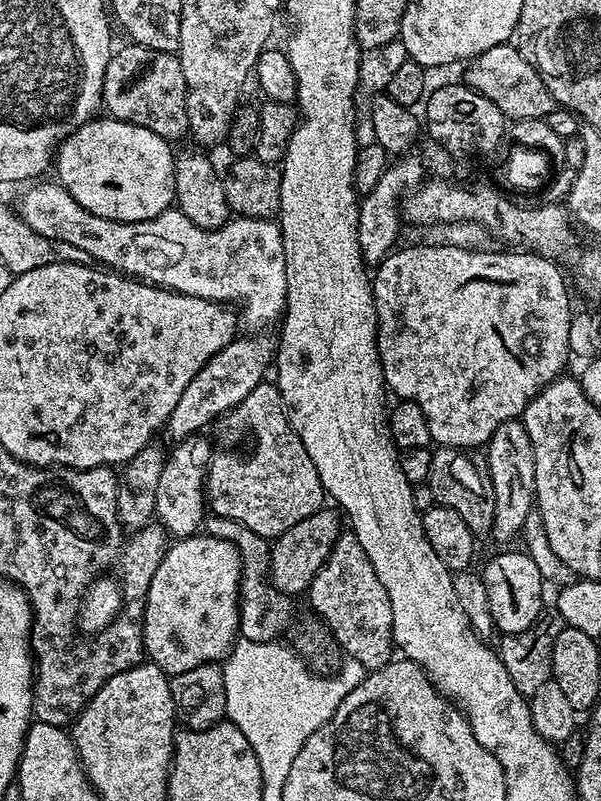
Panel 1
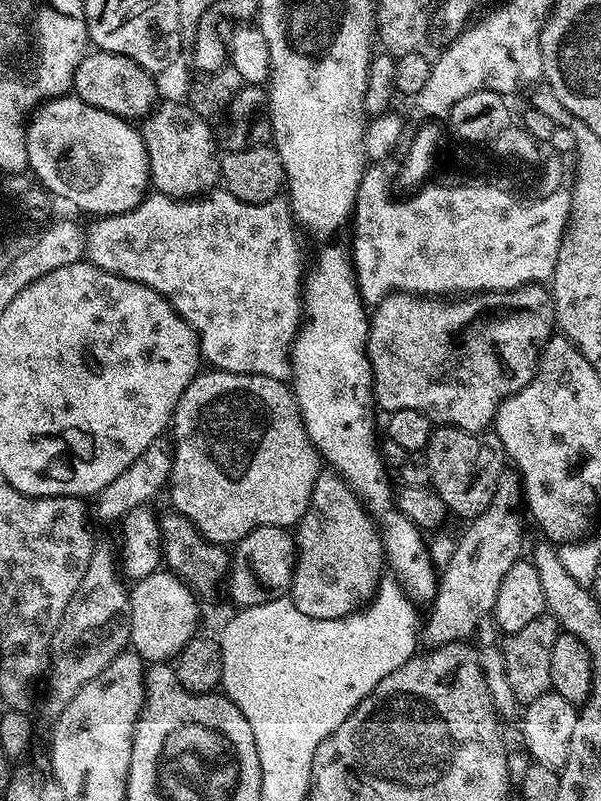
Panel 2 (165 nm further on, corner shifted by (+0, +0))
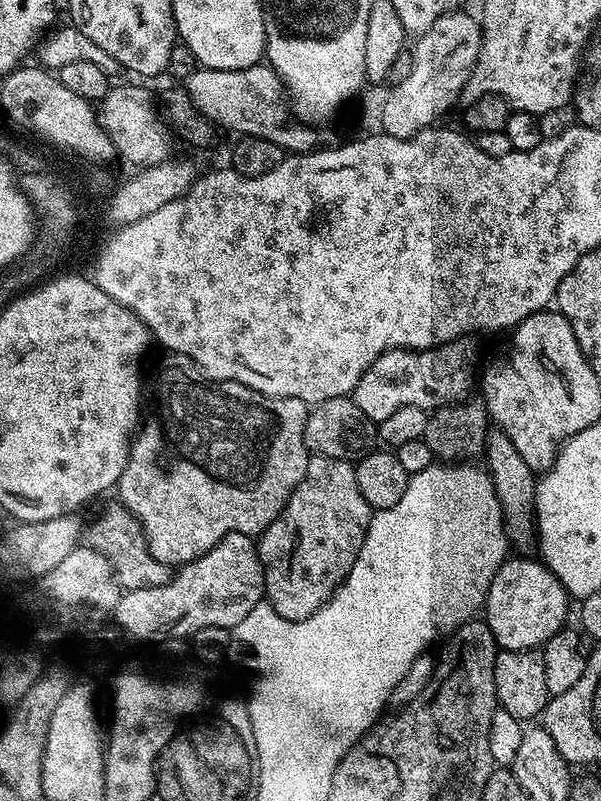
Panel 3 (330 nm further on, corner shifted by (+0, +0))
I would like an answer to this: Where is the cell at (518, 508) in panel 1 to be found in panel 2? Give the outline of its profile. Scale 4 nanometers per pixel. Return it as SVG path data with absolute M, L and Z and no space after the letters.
M506 470L498 478L498 486L494 490L494 498L490 498L490 506L482 510L475 518L467 521L465 530L456 540L456 549L450 558L450 562L443 565L438 576L436 595L430 601L428 616L423 617L422 627L418 632L418 640L425 649L441 648L447 644L453 644L459 640L467 641L468 636L476 626L484 619L493 615L498 589L502 586L502 578L521 559L520 551L524 548L524 520L522 515L522 480L515 471Z

